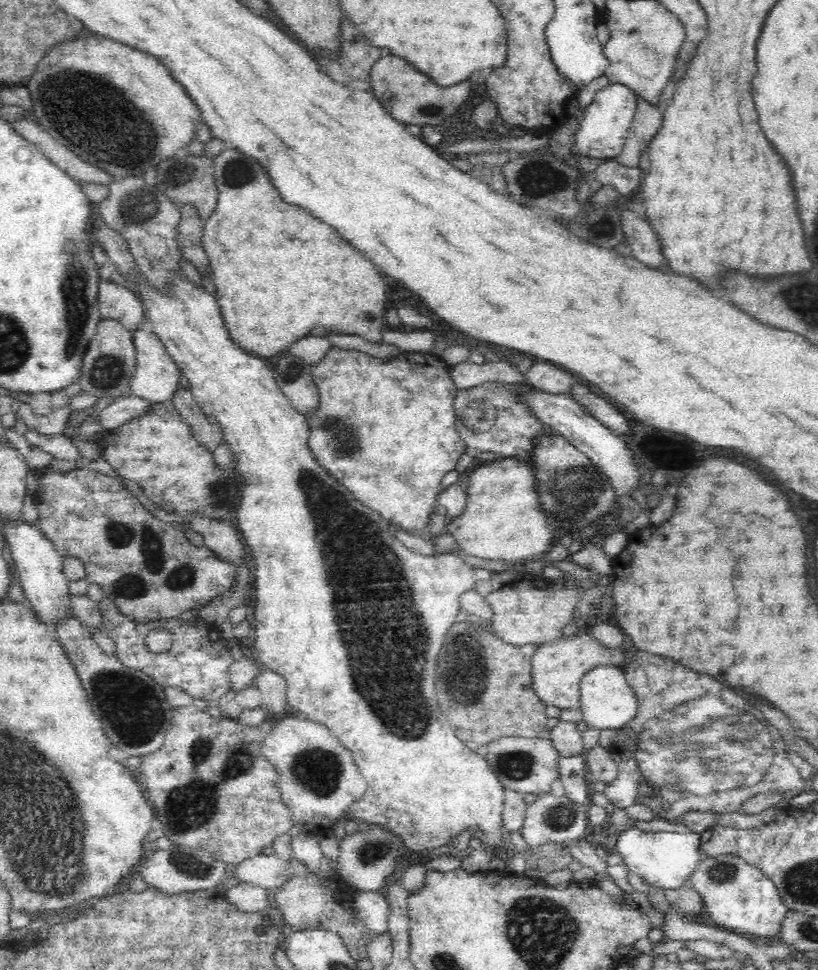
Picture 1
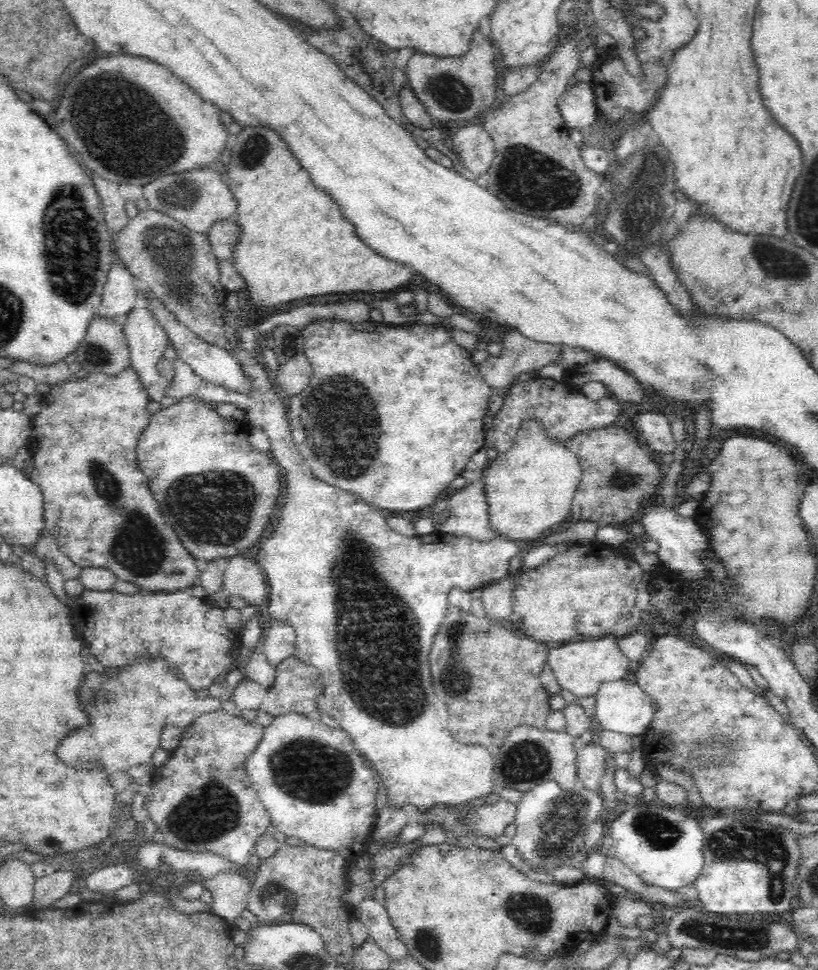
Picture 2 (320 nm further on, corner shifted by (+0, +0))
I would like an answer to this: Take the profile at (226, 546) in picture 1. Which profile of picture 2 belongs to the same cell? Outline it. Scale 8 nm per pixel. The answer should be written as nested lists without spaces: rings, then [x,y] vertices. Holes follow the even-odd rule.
[[[234,556],[228,559],[226,572],[224,572],[224,591],[232,596],[240,596],[244,600],[248,601],[250,605],[259,609],[264,603],[267,602],[269,586],[266,579],[264,579],[264,573],[260,570],[260,566],[257,561],[248,559],[248,556]]]

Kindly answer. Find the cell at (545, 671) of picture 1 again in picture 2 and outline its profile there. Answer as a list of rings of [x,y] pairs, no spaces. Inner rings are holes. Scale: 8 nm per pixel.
[[[613,635],[565,643],[559,647],[549,650],[547,664],[553,670],[560,688],[569,690],[577,699],[587,696],[596,696],[600,689],[600,684],[620,680],[626,673],[634,668],[635,664],[622,653],[618,646],[618,638]]]

